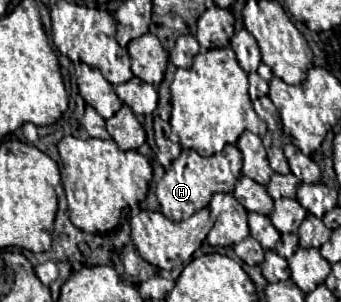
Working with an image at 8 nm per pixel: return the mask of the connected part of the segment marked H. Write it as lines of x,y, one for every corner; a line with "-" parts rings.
225,146
221,154
213,154
209,158
199,156
195,150
183,148
181,156
173,160
171,168
157,182
157,200
161,204
161,212
169,220
185,220
197,210
205,208
211,202
211,196
217,192
233,192
235,182
241,176
241,152
235,146

